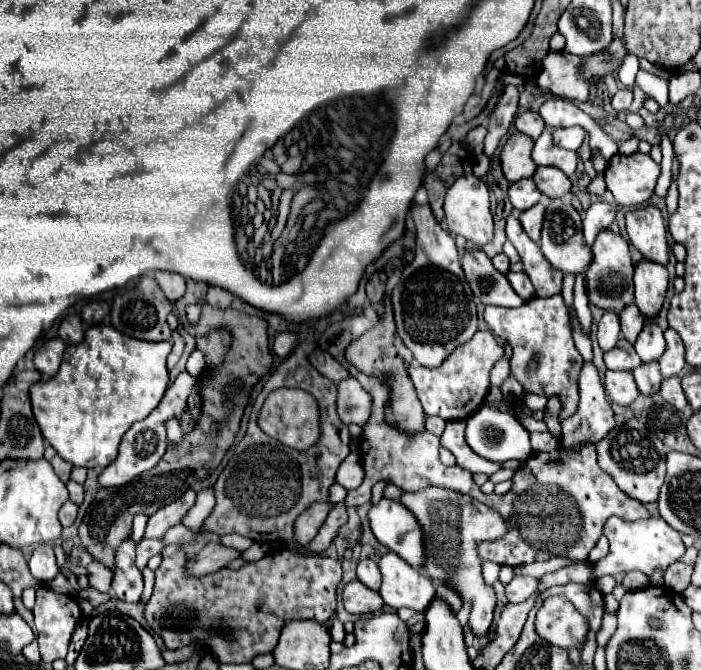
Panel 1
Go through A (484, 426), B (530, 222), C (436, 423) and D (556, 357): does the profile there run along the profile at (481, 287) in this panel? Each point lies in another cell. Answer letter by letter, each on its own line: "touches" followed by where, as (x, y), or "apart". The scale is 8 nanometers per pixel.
A: apart
B: apart
C: apart
D: touches (513, 307)

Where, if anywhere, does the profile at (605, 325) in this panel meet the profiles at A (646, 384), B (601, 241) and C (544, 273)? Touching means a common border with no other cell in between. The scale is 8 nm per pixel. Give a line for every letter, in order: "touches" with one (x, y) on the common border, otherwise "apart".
A: apart
B: touches (612, 311)
C: apart

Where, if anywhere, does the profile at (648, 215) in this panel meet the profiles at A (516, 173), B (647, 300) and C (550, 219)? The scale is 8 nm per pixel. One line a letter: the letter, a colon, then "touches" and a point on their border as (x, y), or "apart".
A: apart
B: touches (654, 261)
C: apart

